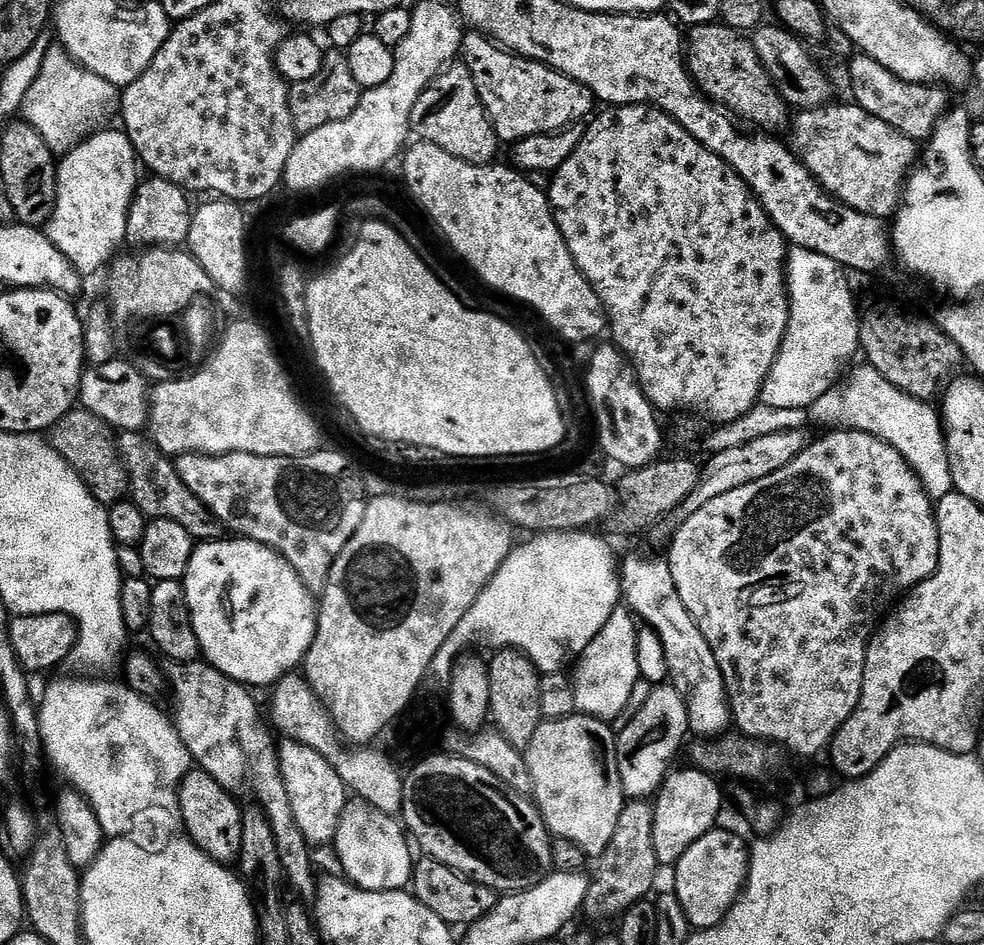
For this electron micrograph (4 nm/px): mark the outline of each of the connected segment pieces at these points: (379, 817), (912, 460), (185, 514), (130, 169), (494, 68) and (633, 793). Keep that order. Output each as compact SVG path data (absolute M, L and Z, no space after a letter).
M359 798L349 799L345 803L344 812L336 826L334 849L344 867L343 875L348 875L355 887L371 892L399 892L407 889L412 882L414 867L411 847L409 833L395 815L382 814L380 808L370 806Z
M861 364L861 368L853 367L847 373L843 383L822 394L822 398L818 398L818 402L812 404L811 423L832 424L828 426L836 430L869 432L871 436L876 436L908 463L909 468L920 479L929 500L941 500L954 490L954 485L952 471L948 466L942 422L937 409L935 412L931 403L915 400L910 394L898 390L889 380L882 378L882 374L878 374L878 370L871 364Z
M121 431L118 436L118 447L120 450L120 460L124 463L124 469L128 475L128 491L132 503L142 509L145 517L153 520L169 520L170 522L178 522L178 526L186 529L186 534L192 536L193 541L203 542L205 540L219 540L225 535L226 529L204 503L190 490L190 486L186 486L186 482L182 482L182 478L178 478L178 470L175 463L169 457L165 456L151 439L145 438L140 432Z
M121 129L95 131L81 141L68 153L65 153L57 165L58 194L55 209L46 226L46 234L54 242L59 252L67 258L83 277L96 273L113 259L112 254L123 242L128 233L128 216L136 190L140 185L139 156L130 142L129 136Z
M475 30L464 37L462 63L474 74L474 86L478 86L478 94L492 119L497 141L504 143L505 140L505 145L511 146L531 136L563 132L579 125L579 120L587 121L597 111L595 94L582 82L542 62L509 52Z
M671 682L660 683L650 690L650 698L642 702L642 710L627 717L628 725L616 737L616 761L622 790L629 801L652 798L660 791L684 739L690 736L688 707Z

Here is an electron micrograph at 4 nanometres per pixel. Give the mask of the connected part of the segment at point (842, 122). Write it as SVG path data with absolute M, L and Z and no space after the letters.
M855 102L844 104L841 108L832 107L821 106L815 110L800 110L795 113L797 116L796 121L795 116L791 121L792 140L790 139L793 153L833 200L856 212L865 212L867 216L891 217L902 200L902 185L913 167L918 152L917 145L895 128L890 128L886 122L871 116Z

